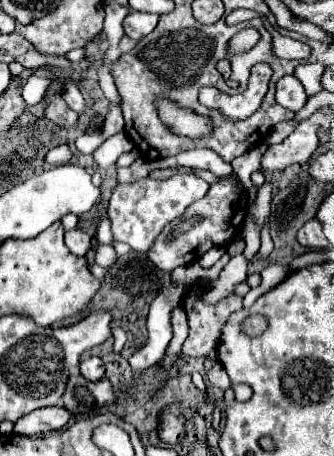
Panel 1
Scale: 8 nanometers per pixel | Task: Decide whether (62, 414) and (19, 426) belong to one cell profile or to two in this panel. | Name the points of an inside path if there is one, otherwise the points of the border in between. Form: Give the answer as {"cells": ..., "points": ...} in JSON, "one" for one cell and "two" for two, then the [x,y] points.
{"cells":"one","points":[[40,414]]}

